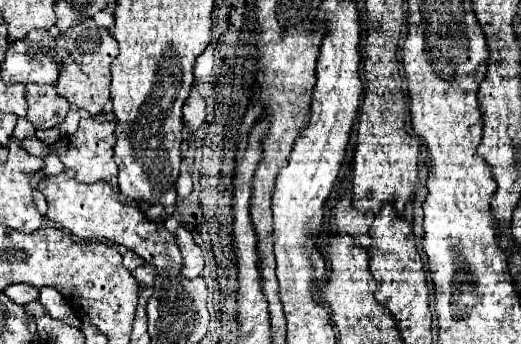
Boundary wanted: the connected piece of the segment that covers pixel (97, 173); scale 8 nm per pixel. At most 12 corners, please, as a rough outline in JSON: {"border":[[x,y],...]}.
{"border":[[84,117],[78,131],[46,147],[22,145],[34,157],[58,151],[78,183],[112,181],[116,117]]}

